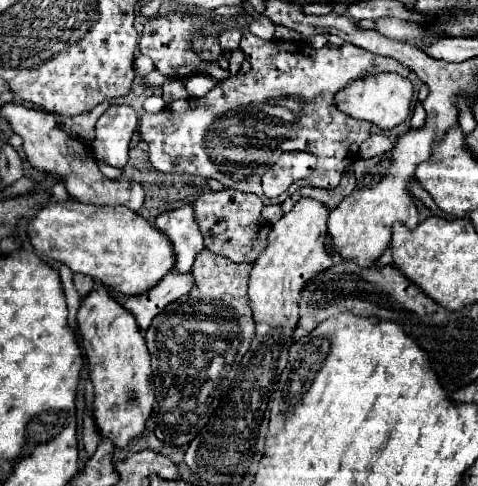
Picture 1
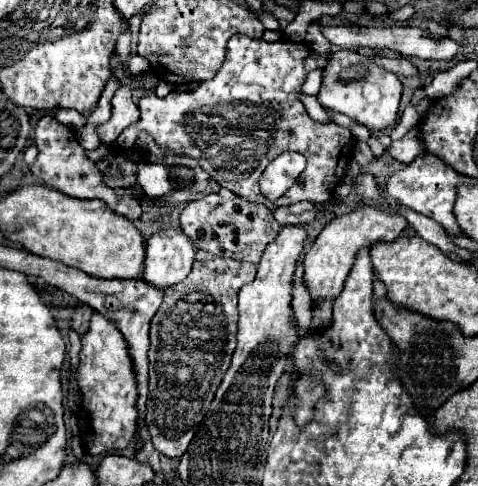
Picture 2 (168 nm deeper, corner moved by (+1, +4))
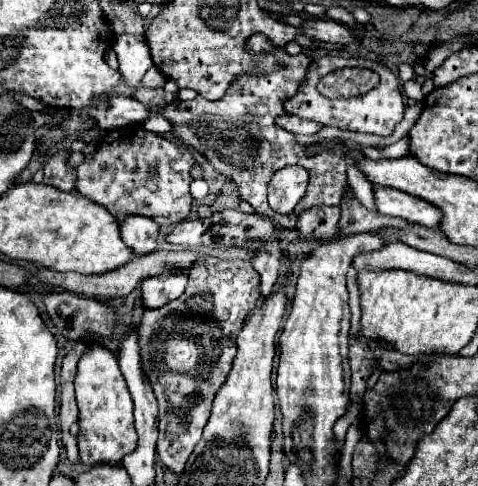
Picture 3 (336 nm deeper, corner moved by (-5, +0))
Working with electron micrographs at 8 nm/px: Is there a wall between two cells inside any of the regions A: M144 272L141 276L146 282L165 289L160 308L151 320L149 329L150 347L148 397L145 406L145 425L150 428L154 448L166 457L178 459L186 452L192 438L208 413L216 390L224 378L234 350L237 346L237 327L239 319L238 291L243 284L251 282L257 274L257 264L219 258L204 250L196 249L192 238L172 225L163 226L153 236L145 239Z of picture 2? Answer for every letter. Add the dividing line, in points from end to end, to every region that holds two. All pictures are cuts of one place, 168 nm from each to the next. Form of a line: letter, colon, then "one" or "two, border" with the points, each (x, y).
A: two, border (197, 249), (191, 270), (179, 282), (165, 289)

